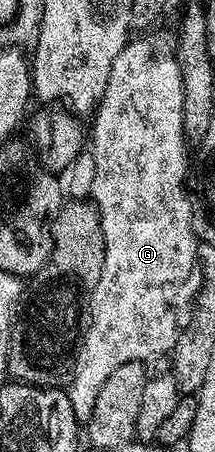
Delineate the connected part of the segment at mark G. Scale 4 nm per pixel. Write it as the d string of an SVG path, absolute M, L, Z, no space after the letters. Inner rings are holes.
M133 38L125 45L125 49L115 58L111 66L111 78L107 78L107 86L100 100L97 102L93 120L93 132L91 128L91 151L95 158L95 182L91 193L92 203L96 204L101 215L101 225L103 226L103 246L105 247L105 257L103 258L103 274L99 274L99 286L95 286L95 294L91 298L89 307L89 325L85 331L85 337L81 340L81 349L77 355L77 365L73 371L71 382L67 386L71 406L75 410L75 418L78 422L88 422L95 408L95 398L99 398L99 390L119 366L127 366L127 362L149 362L152 356L161 356L172 353L177 333L179 331L179 320L177 324L177 312L173 309L173 303L177 300L177 291L189 280L189 275L194 275L197 259L197 245L199 243L195 233L193 233L193 202L190 189L185 188L185 175L189 172L189 148L185 127L183 126L183 74L177 64L176 55L164 52L161 48L156 48L145 38Z

